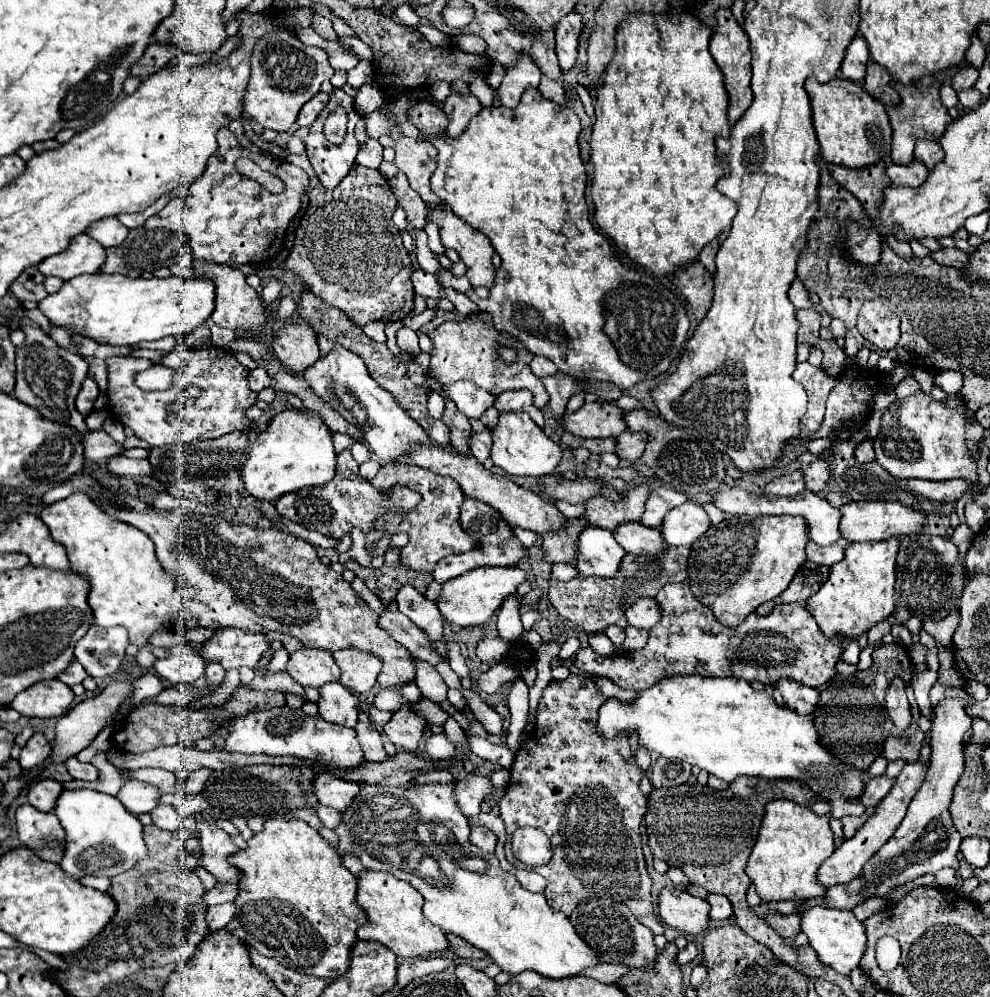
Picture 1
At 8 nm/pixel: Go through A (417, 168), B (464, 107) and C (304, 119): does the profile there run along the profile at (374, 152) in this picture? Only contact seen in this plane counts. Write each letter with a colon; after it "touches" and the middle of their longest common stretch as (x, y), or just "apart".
A: touches (381, 143)
B: apart
C: apart

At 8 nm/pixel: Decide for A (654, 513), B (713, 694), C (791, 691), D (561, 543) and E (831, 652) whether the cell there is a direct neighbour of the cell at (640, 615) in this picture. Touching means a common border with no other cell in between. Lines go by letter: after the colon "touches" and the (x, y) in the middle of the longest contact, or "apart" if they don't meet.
A: apart
B: apart
C: apart
D: apart
E: touches (659, 613)

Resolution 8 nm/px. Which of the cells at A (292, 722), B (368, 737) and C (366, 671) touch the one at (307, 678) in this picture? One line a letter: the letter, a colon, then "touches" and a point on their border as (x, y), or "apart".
A: apart
B: apart
C: touches (337, 665)

